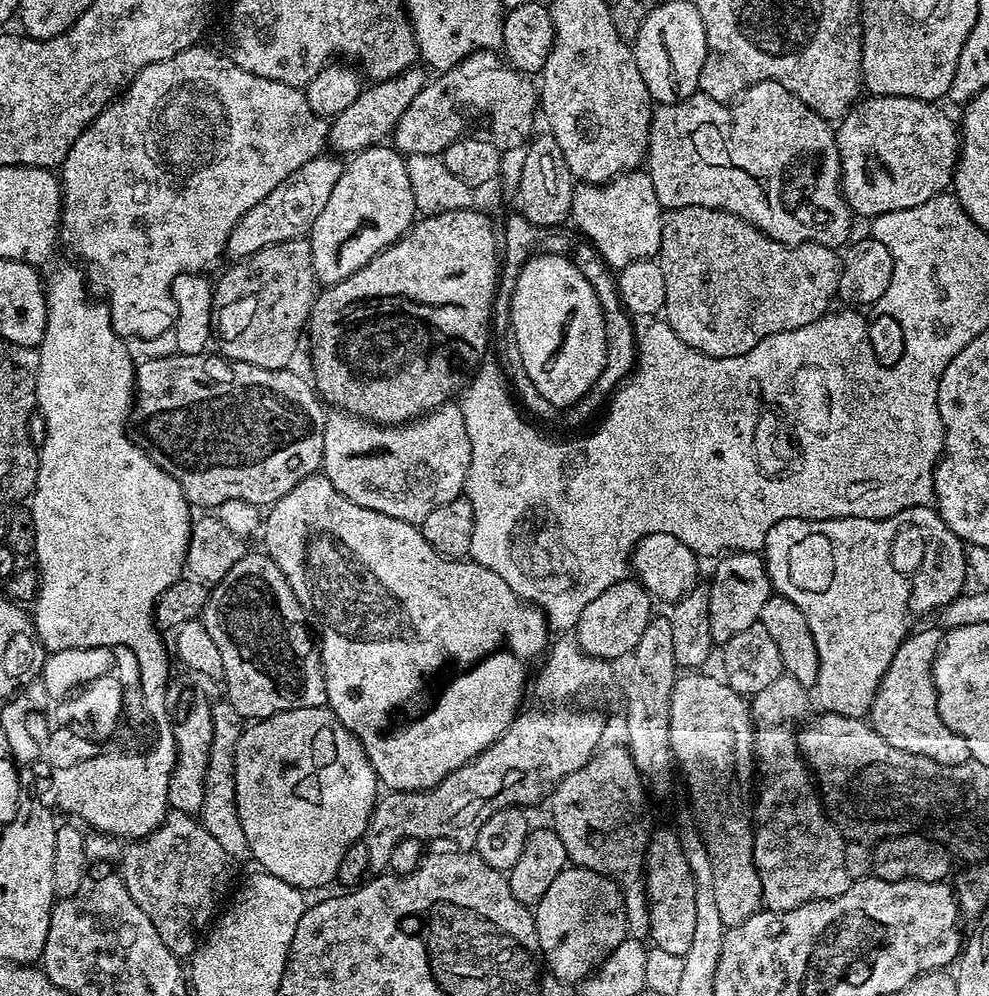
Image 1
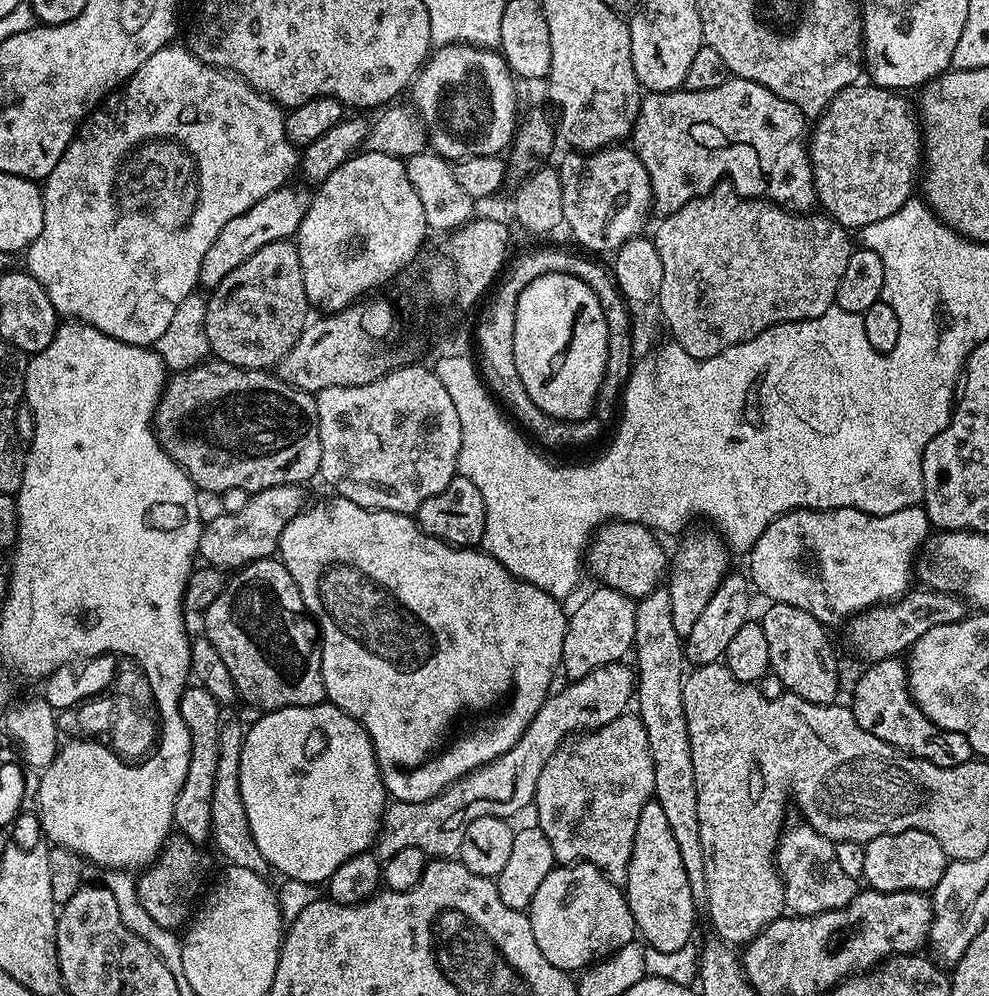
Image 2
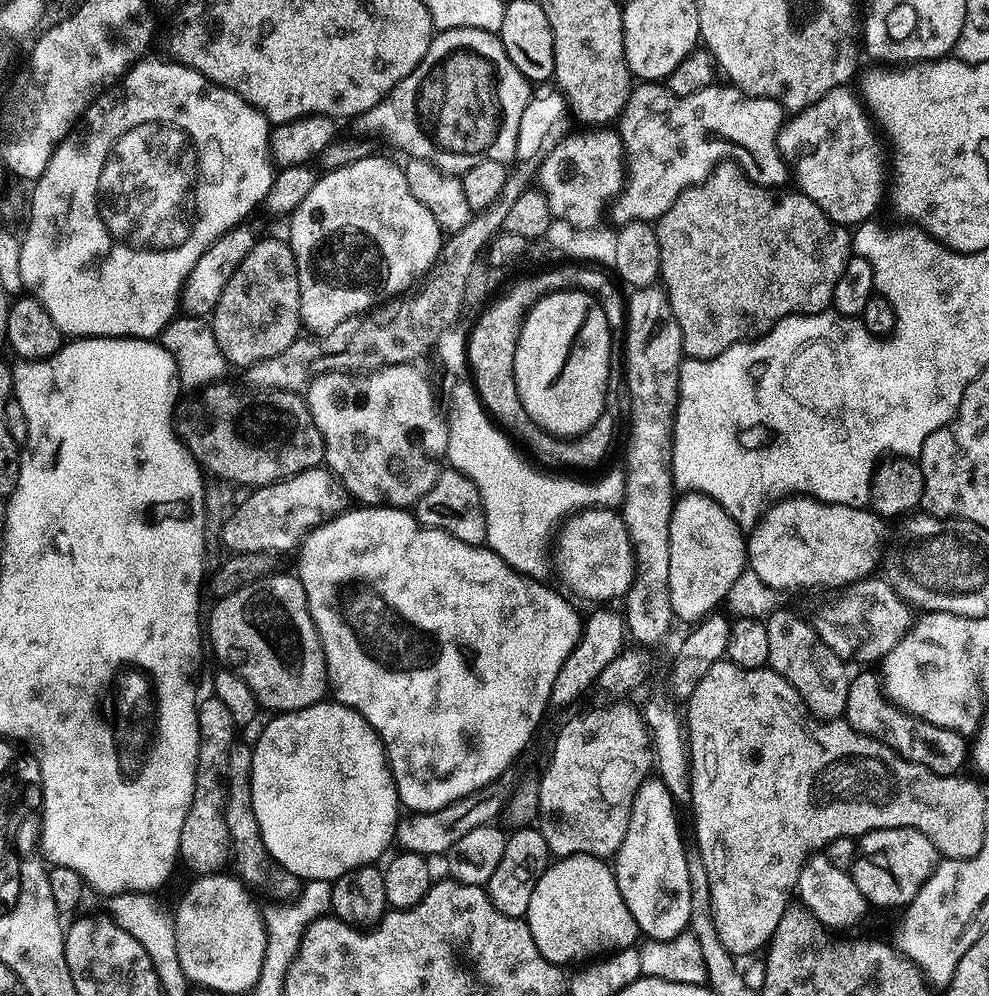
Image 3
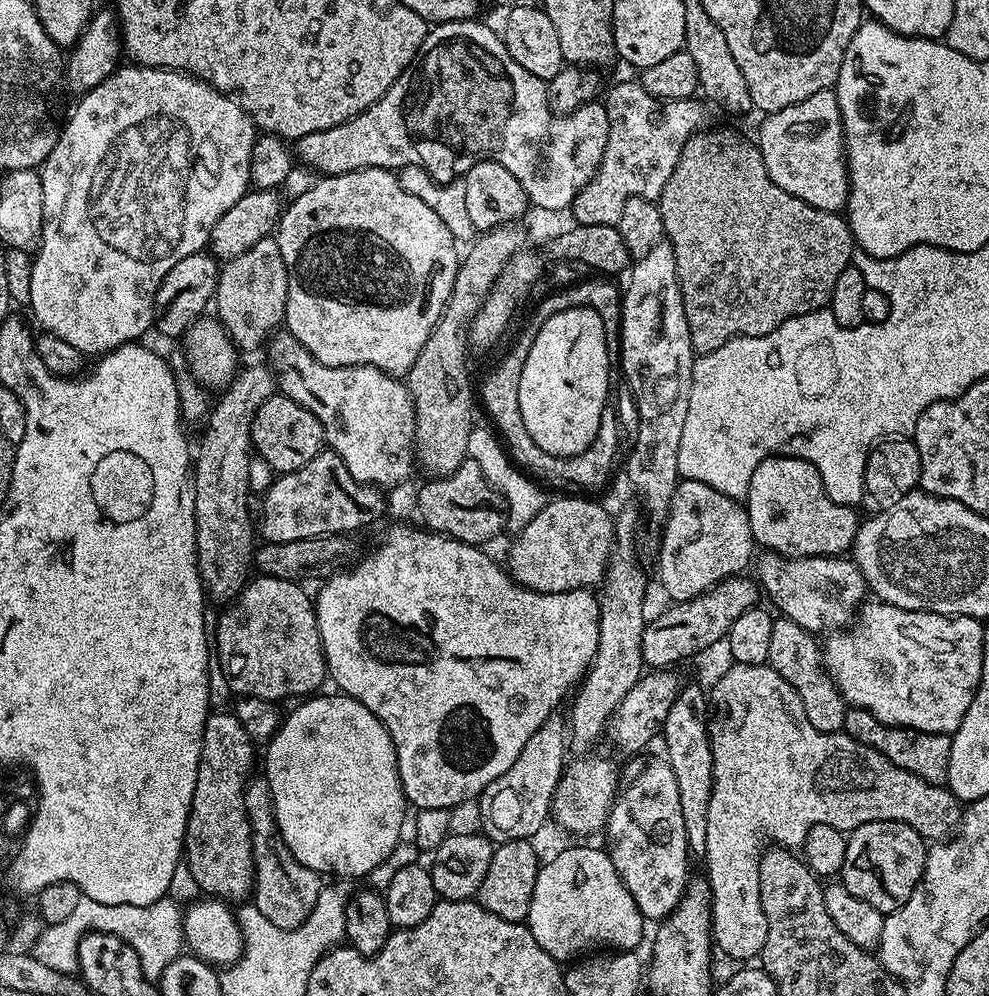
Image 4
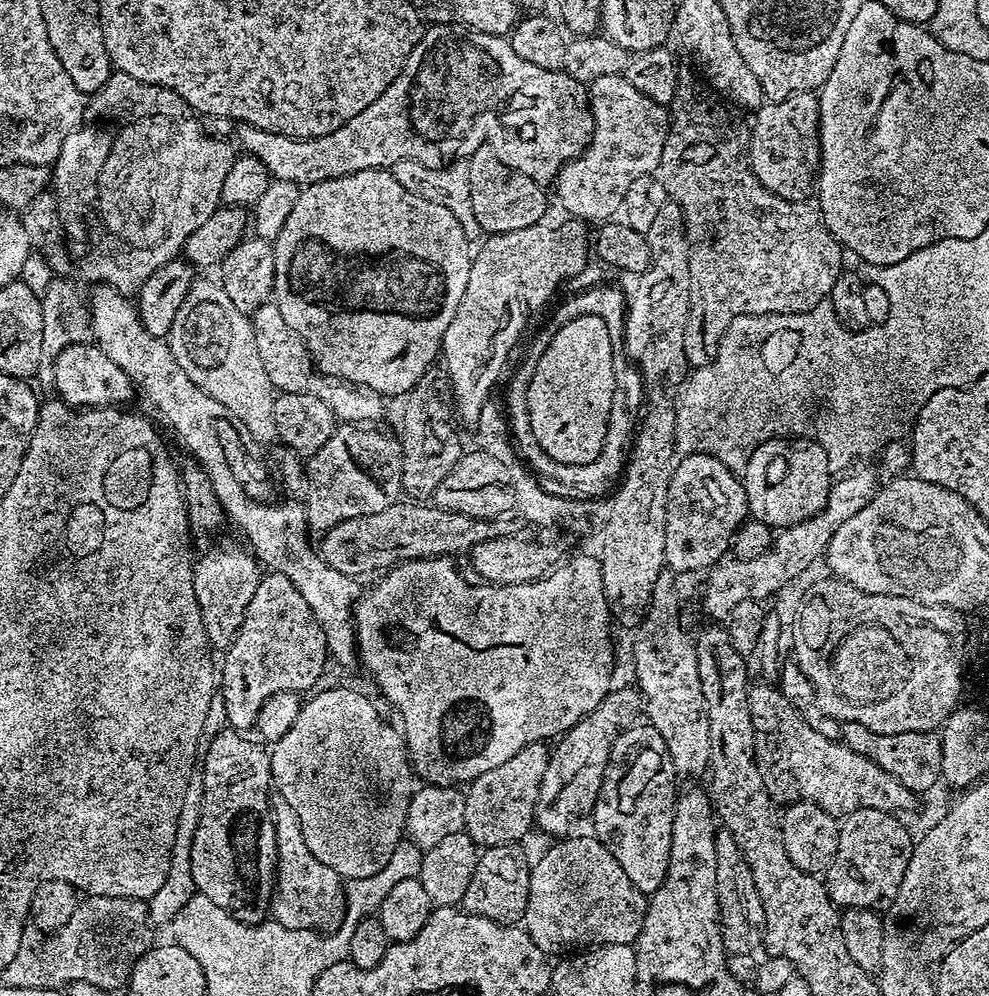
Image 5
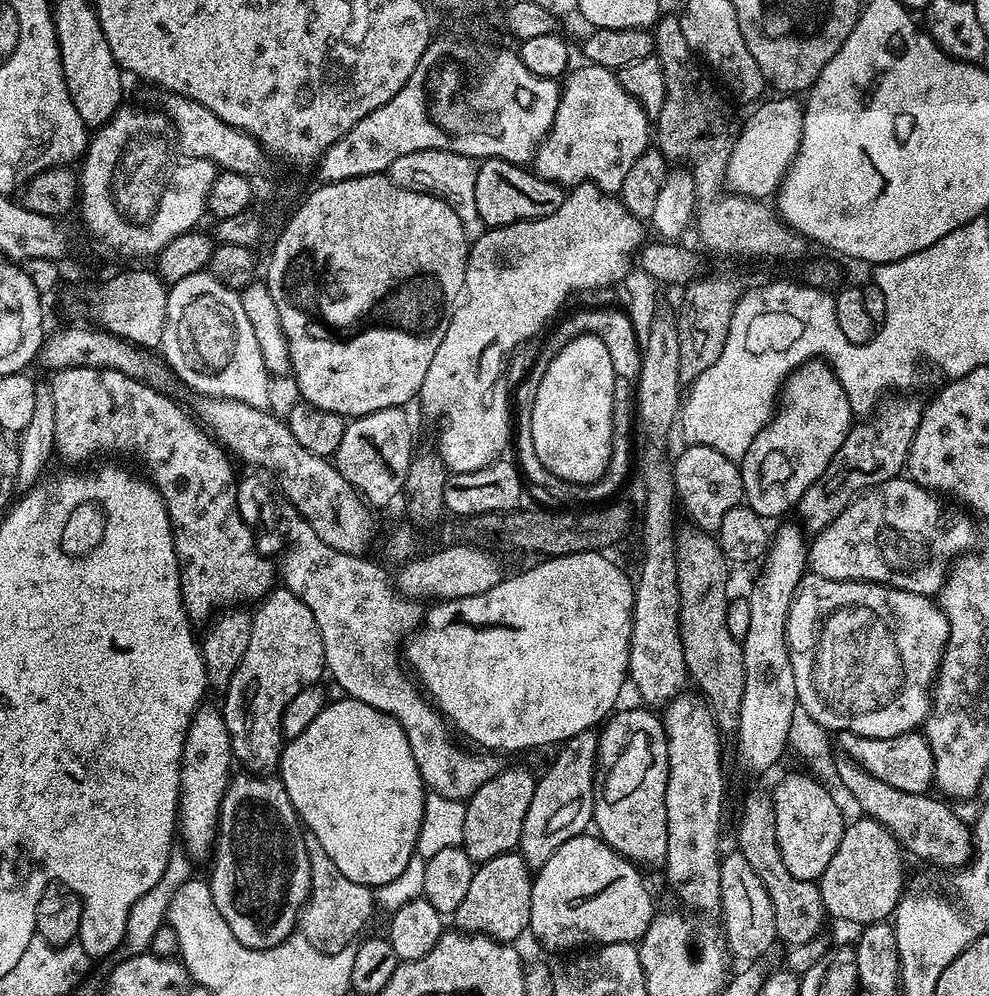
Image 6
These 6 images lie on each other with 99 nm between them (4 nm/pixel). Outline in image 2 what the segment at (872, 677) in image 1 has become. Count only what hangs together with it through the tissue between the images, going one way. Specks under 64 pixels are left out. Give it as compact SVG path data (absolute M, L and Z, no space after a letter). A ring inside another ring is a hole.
M920 506L885 516L871 516L857 508L798 508L768 523L762 538L747 553L746 572L755 591L768 595L773 602L798 606L798 610L814 614L825 626L843 625L856 613L898 600L909 591L908 583L914 580L914 561L929 535L928 515Z

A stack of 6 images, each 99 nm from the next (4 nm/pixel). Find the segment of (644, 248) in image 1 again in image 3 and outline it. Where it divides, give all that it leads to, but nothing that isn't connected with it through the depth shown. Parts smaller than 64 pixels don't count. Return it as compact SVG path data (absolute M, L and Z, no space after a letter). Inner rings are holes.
M596 126L585 132L588 132L585 136L568 134L558 142L556 148L550 149L538 164L538 168L540 168L538 188L546 198L548 209L552 211L555 219L565 220L570 226L578 228L590 228L599 225L602 220L600 214L603 210L605 213L606 205L620 194L626 182L624 145L620 143L619 131L608 126Z

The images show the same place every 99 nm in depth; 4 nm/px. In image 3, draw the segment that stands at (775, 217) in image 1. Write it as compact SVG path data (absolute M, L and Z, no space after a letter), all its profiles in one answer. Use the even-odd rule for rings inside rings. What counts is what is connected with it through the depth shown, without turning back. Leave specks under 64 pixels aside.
M640 82L628 93L628 101L618 121L620 143L624 145L626 157L626 183L610 204L613 225L629 224L631 220L655 222L662 214L666 214L666 210L670 210L678 194L685 192L690 185L705 180L717 165L712 158L708 158L708 146L704 146L702 140L702 134L706 132L718 132L728 138L734 138L728 140L732 142L732 152L728 160L739 164L756 184L784 186L787 185L787 180L789 183L790 168L780 155L780 147L776 144L780 129L784 126L786 109L770 98L747 96L735 86L727 87L719 88L719 83L713 82L709 88L698 90L698 94L675 96L663 83Z

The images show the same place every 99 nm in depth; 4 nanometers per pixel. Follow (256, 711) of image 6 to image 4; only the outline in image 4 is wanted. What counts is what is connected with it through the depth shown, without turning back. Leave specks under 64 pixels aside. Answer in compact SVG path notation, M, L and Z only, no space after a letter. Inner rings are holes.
M257 575L249 579L234 602L225 607L229 608L221 614L216 632L214 628L214 652L220 655L220 668L237 697L253 696L273 702L281 702L287 696L304 698L315 693L319 689L316 687L326 680L324 647L320 641L314 600L300 588L303 587L295 580Z

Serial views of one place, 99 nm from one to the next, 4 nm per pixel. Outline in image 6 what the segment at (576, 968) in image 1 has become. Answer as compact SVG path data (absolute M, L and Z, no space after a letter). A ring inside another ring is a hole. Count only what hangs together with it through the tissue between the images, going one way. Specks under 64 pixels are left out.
M585 834L562 842L562 846L558 846L558 850L554 850L554 854L550 854L547 862L535 873L532 882L532 897L530 898L530 922L528 923L530 932L536 935L537 942L544 948L576 948L572 950L580 950L585 946L638 942L646 934L646 930L654 919L654 913L652 913L652 896L648 893L648 888L644 885L640 872L641 869L637 865L633 864L626 857L621 856L620 853L615 852L606 841L600 839L599 835Z

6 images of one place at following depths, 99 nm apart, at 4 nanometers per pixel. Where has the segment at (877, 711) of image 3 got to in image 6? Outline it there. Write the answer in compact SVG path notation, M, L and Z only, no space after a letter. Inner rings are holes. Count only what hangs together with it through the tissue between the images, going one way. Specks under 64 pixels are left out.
M919 731L898 734L894 738L870 738L853 732L838 732L834 740L838 748L840 743L839 751L843 755L862 766L864 772L874 774L878 782L894 786L894 790L902 790L906 794L925 794L933 787L934 754L928 740Z

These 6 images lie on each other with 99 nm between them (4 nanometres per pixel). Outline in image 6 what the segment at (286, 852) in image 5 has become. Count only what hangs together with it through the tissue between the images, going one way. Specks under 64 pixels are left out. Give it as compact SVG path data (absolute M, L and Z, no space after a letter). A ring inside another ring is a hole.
M311 834L305 835L304 846L308 851L310 890L304 907L300 909L298 932L306 938L306 942L310 942L310 946L323 952L337 952L349 947L361 935L359 932L367 926L372 911L378 908L378 901L373 889L358 882L350 882L350 878L346 878L346 874L342 874L338 866L330 862L318 838Z

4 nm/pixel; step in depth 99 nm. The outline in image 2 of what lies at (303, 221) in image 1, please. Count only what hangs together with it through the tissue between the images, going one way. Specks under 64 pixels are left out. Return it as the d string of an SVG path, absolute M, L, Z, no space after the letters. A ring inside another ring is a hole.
M292 186L275 188L266 198L262 198L250 210L238 214L238 218L230 218L226 226L222 226L222 234L210 242L210 250L206 250L206 258L202 258L200 267L200 284L211 290L230 274L230 270L238 270L250 254L258 254L262 246L270 246L270 242L279 240L292 240L300 228L302 218L306 218L306 210L310 206L313 193L307 187L300 188L295 192ZM305 188L305 189L304 189ZM307 190L309 192L307 192Z

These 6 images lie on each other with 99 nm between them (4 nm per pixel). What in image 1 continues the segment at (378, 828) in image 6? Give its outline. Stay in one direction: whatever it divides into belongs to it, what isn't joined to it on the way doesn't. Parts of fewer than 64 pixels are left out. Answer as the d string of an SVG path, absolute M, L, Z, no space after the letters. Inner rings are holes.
M299 708L286 710L282 714L274 714L265 720L249 723L244 729L242 738L238 742L238 750L234 754L234 786L236 787L236 801L238 802L238 818L242 822L242 830L246 830L246 842L251 859L257 860L263 871L274 874L274 878L282 878L282 882L290 882L290 886L301 890L320 888L323 884L332 884L338 874L338 865L342 862L342 854L350 850L350 846L361 843L362 837L368 830L368 823L372 817L372 808L378 799L378 781L376 771L370 766L370 758L366 758L366 750L362 742L334 715L332 709Z

